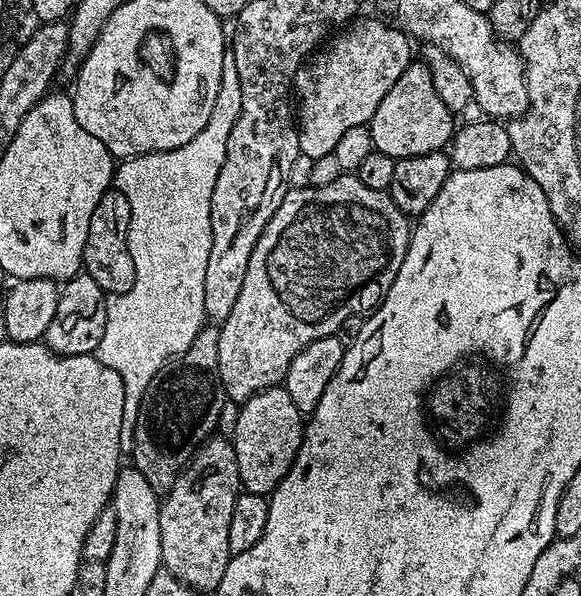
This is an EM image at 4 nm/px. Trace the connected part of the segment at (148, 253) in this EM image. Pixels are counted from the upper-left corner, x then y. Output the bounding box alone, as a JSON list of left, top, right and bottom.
[94,55,241,450]

